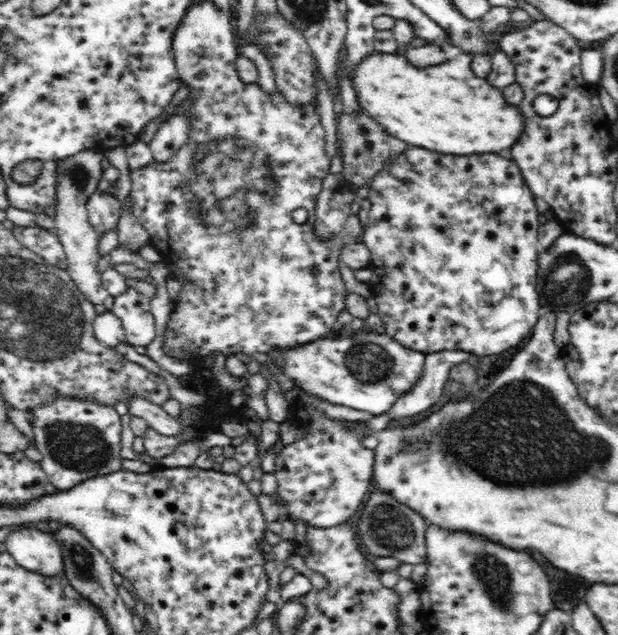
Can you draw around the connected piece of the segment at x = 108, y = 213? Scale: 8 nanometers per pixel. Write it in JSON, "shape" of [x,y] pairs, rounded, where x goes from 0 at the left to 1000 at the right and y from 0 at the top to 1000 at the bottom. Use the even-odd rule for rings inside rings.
{"shape":[[[163,301],[150,304],[142,326],[144,348],[160,373],[175,364],[189,364],[196,320],[184,309]]]}

